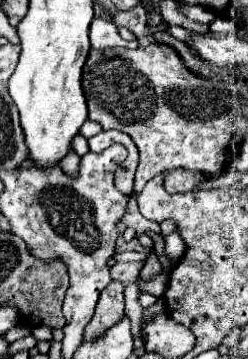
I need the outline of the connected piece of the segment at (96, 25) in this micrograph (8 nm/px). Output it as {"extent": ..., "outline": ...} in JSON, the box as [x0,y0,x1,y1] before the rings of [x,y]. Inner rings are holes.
{"extent":[90,18,132,50],"outline":[[[94,18],[92,20],[92,24],[90,24],[90,44],[96,50],[106,50],[106,48],[116,48],[116,46],[132,48],[132,42],[124,40],[118,34],[118,28],[104,18]]]}

